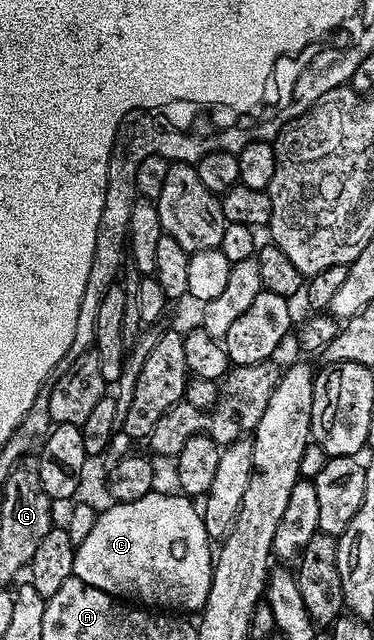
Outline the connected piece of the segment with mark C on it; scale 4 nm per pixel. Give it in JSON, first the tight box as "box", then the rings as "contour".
{"box":[74,492,213,612],"contour":[[[152,492],[132,502],[112,501],[108,510],[100,509],[96,513],[89,536],[76,545],[74,577],[85,580],[85,584],[93,588],[101,588],[101,592],[112,594],[114,598],[130,600],[147,608],[154,607],[156,602],[159,605],[156,607],[171,612],[202,611],[211,587],[213,542],[207,536],[200,507],[195,507],[191,502],[194,501],[184,495],[159,495]]]}

